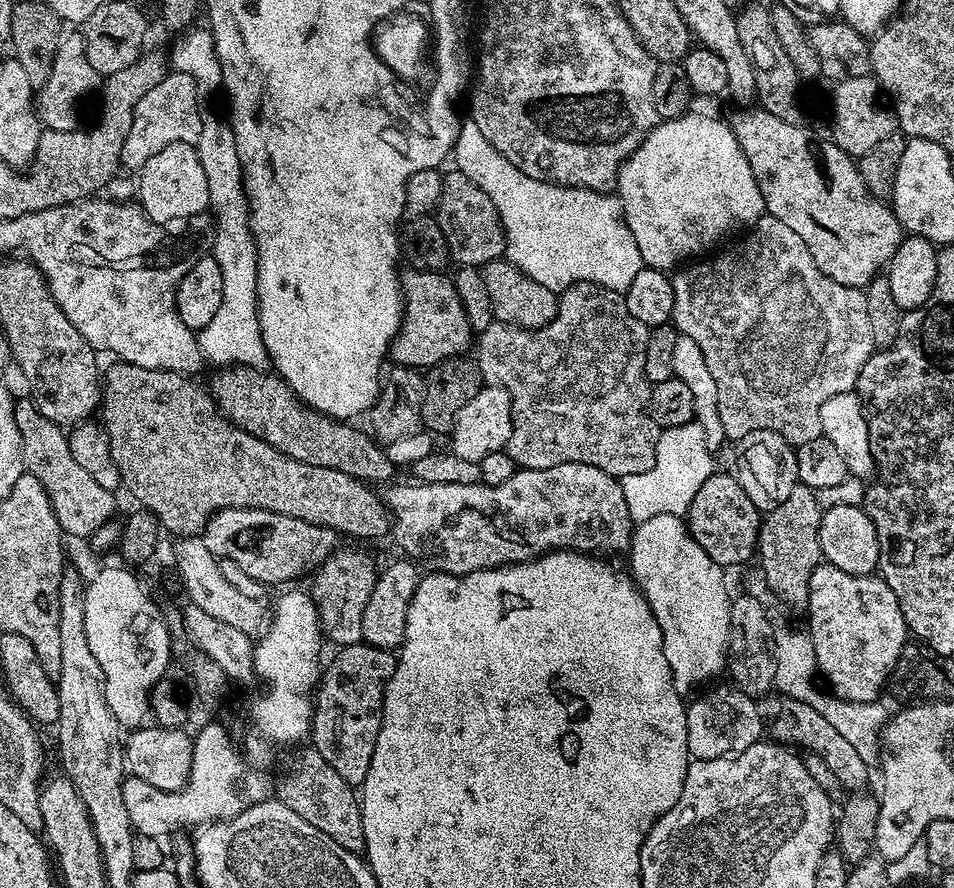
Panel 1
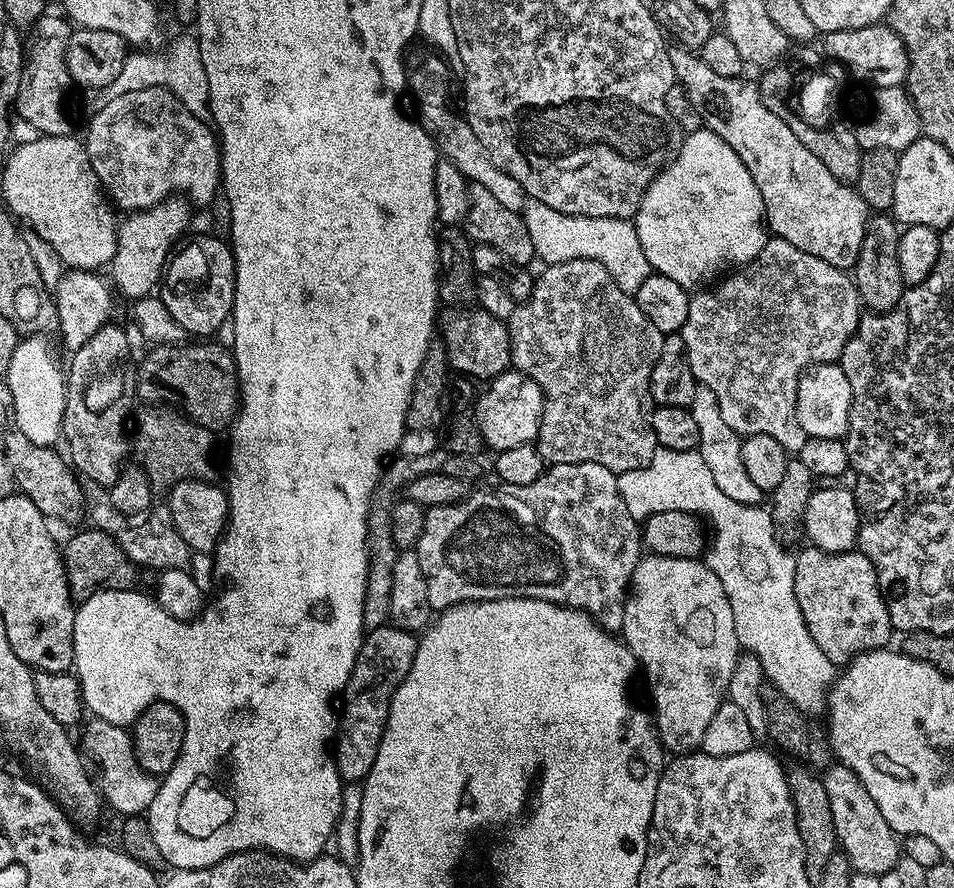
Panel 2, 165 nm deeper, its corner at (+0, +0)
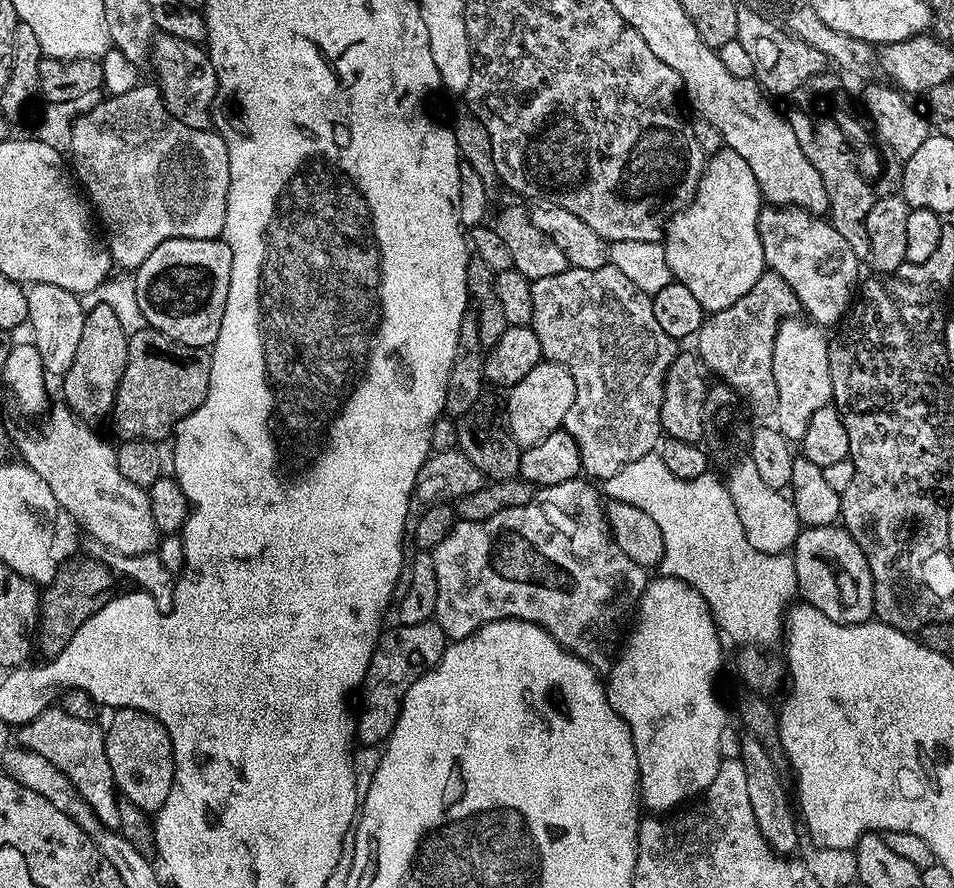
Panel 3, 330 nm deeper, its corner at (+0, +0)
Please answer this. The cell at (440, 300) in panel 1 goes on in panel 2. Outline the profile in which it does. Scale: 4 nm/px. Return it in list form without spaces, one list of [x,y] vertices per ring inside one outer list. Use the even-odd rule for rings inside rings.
[[[479,306],[469,307],[467,310],[448,310],[448,313],[443,313],[442,323],[438,328],[438,336],[439,339],[444,341],[444,349],[446,350],[446,354],[448,355],[448,367],[451,369],[453,373],[459,374],[464,378],[471,378],[477,382],[491,382],[495,376],[500,376],[502,373],[509,371],[511,362],[512,362],[512,343],[510,342],[510,334],[508,333],[508,325],[505,321],[499,320],[498,318],[494,318],[490,313],[486,311],[485,308]]]

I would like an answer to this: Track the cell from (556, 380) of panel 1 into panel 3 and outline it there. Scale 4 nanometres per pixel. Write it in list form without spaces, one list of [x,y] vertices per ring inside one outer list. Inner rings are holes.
[[[606,262],[598,270],[582,270],[570,266],[562,274],[550,274],[550,278],[538,278],[532,281],[532,297],[534,298],[534,314],[530,327],[534,330],[534,334],[538,334],[541,357],[553,364],[565,364],[570,370],[570,378],[574,378],[576,387],[574,406],[570,406],[562,428],[563,431],[570,434],[570,438],[574,438],[574,442],[578,446],[581,469],[585,473],[589,472],[589,474],[587,473],[589,477],[597,476],[597,478],[592,478],[603,482],[609,480],[614,474],[618,474],[618,470],[622,470],[622,466],[630,466],[630,462],[638,462],[638,458],[653,455],[662,439],[660,411],[664,393],[664,375],[672,359],[678,355],[678,344],[677,341],[670,338],[670,334],[666,334],[666,330],[662,330],[662,326],[658,326],[658,322],[654,318],[654,306],[649,296],[642,290],[638,290],[638,286],[634,286],[634,282],[630,282],[630,278],[626,278],[626,274],[622,274],[622,270],[615,268],[611,262]]]

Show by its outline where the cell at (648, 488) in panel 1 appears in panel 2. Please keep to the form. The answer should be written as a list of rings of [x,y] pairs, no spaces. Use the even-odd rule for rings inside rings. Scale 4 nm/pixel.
[[[657,447],[650,466],[621,472],[616,481],[622,502],[626,502],[626,510],[630,510],[637,522],[666,510],[691,512],[707,521],[710,543],[706,548],[706,563],[718,576],[718,582],[722,582],[726,598],[730,598],[734,630],[741,649],[762,662],[765,681],[775,691],[790,698],[805,717],[813,718],[819,712],[821,715],[828,707],[828,689],[832,687],[834,666],[830,658],[822,654],[818,642],[810,638],[810,630],[806,630],[794,594],[796,558],[780,545],[771,511],[764,509],[763,512],[763,507],[739,504],[726,498],[726,494],[718,490],[699,451],[679,452]]]

